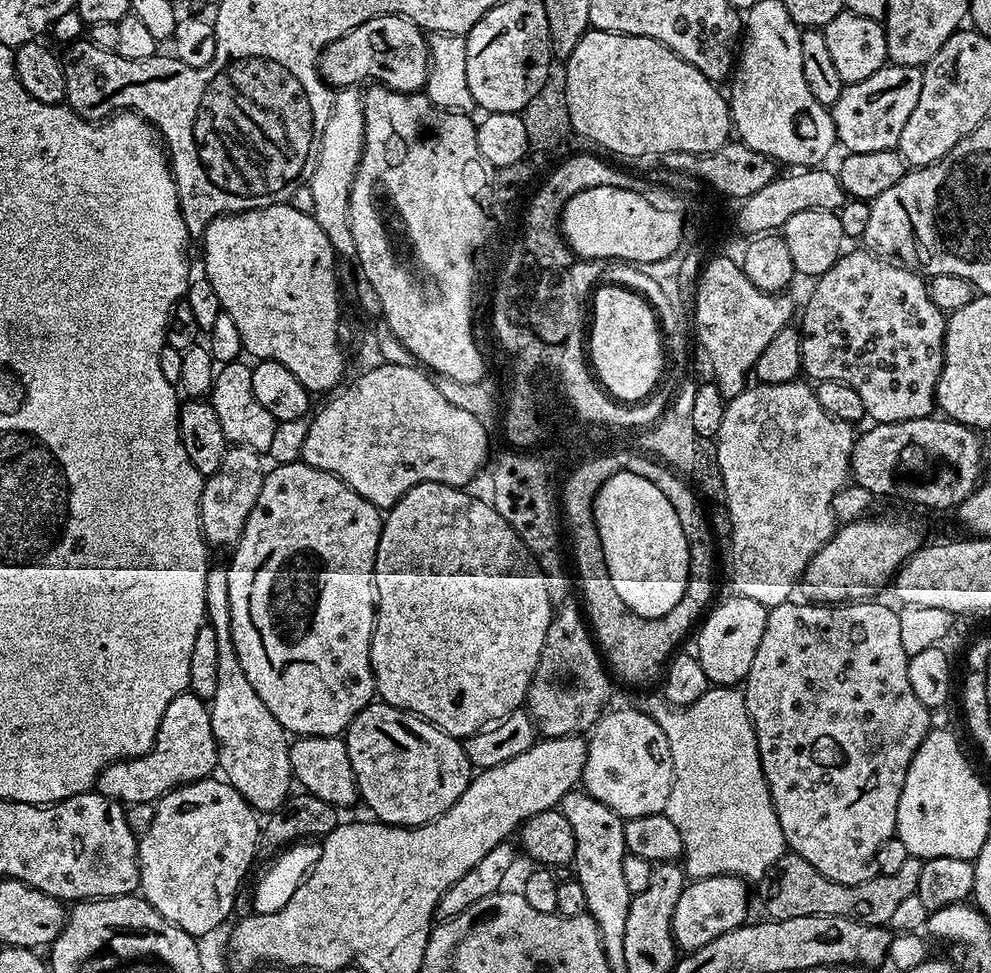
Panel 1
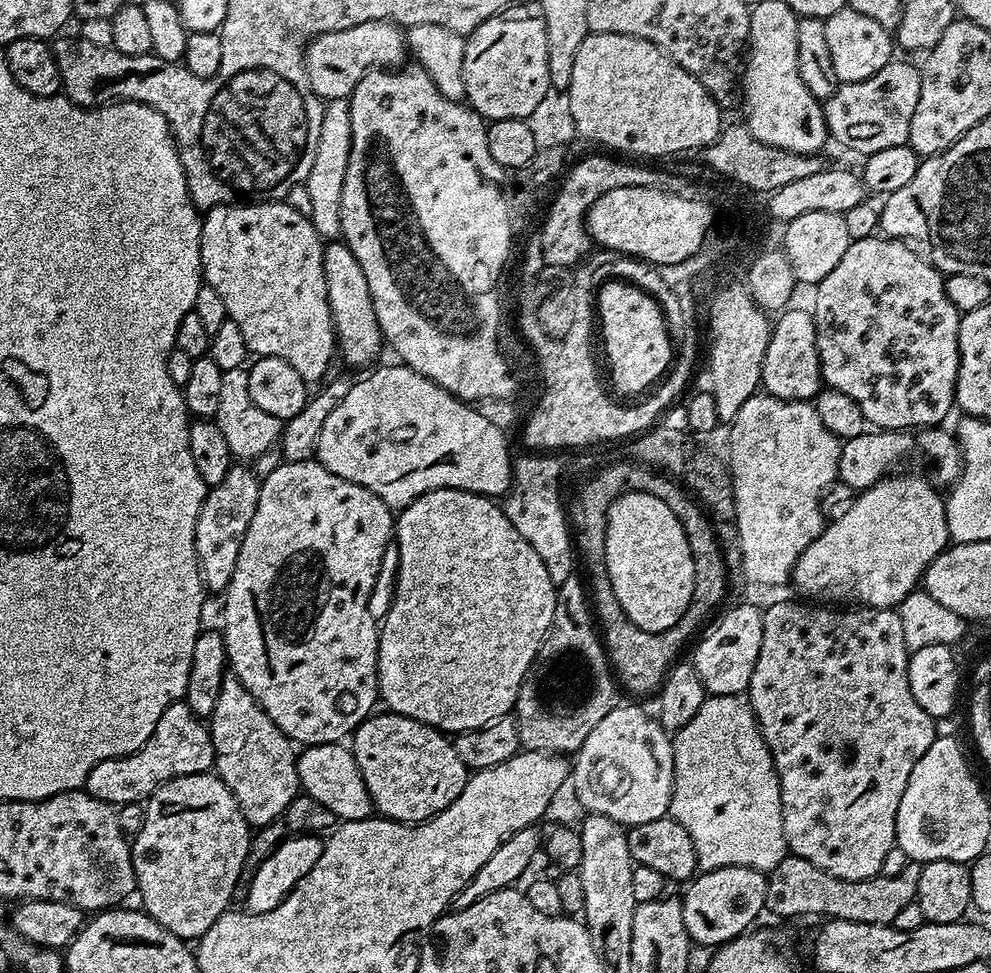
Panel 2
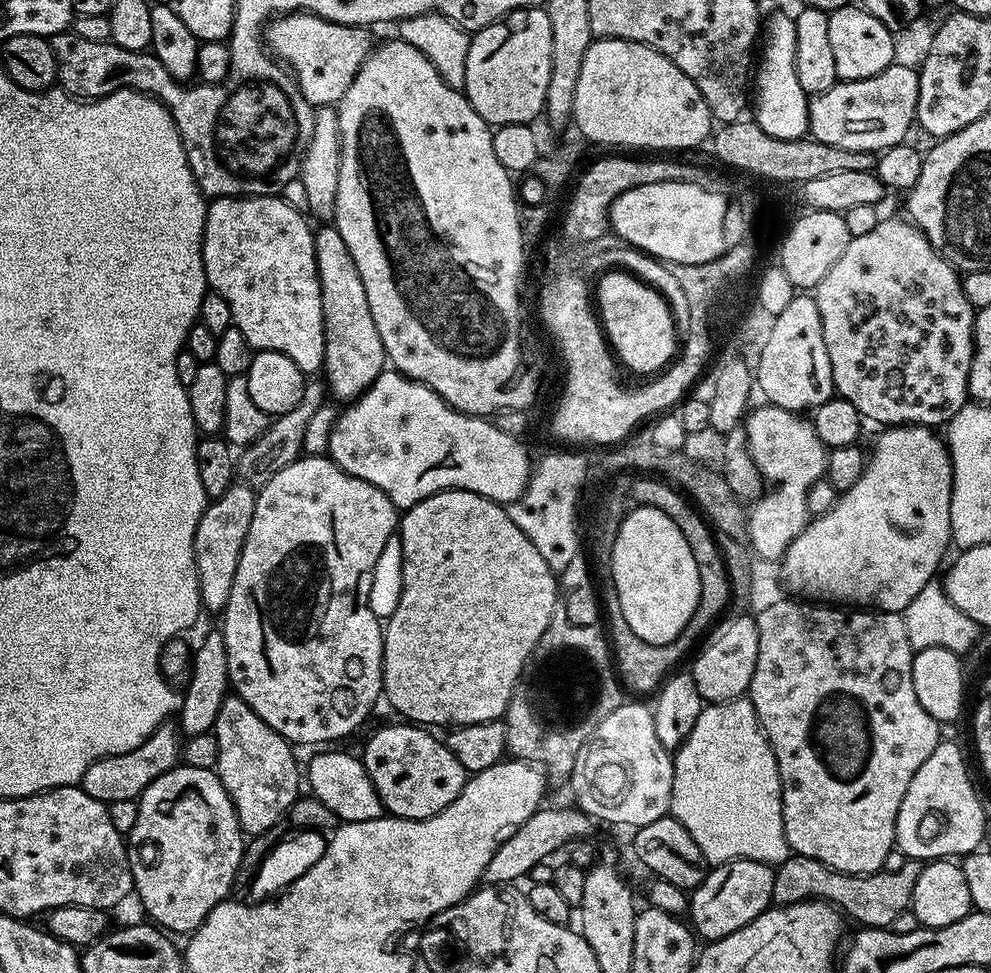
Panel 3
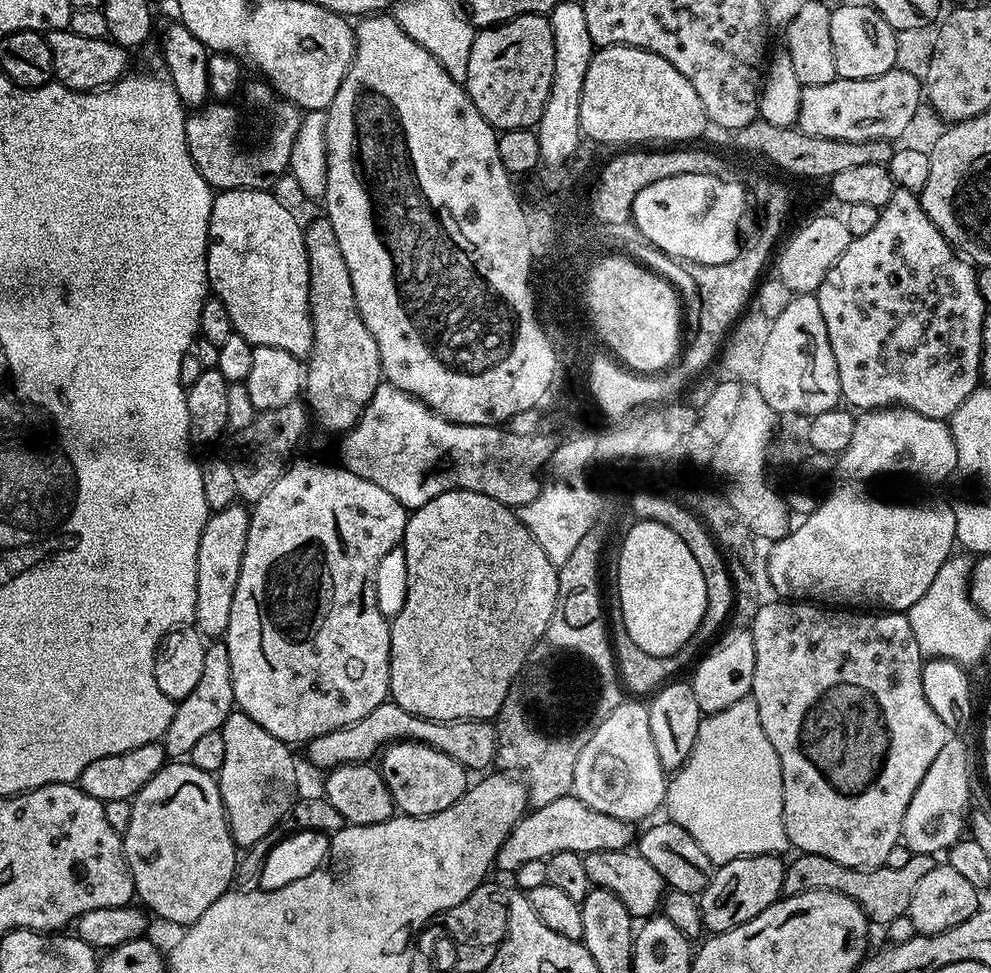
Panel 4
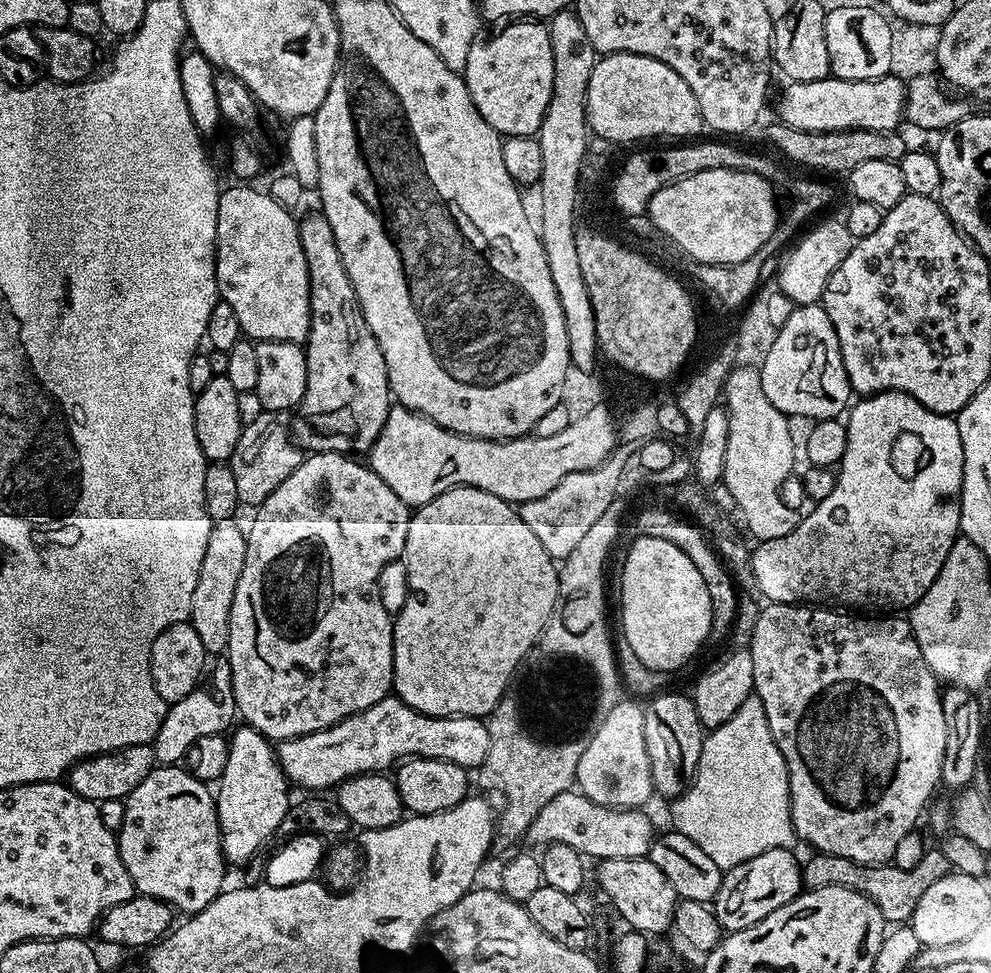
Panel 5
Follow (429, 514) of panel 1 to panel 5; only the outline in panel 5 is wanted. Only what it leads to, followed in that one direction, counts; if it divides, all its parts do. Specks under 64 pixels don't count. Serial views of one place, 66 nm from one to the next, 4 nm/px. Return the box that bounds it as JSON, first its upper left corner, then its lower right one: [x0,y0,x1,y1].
[392,488,560,718]

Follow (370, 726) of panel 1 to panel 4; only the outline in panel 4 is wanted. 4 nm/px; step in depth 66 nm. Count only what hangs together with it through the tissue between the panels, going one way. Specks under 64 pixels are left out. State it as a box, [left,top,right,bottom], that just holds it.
[378,740,470,816]

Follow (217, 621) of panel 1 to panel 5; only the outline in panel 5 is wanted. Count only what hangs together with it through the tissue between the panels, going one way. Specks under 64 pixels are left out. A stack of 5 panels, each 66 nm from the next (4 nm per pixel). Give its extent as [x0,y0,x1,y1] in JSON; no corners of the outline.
[216,725,292,865]

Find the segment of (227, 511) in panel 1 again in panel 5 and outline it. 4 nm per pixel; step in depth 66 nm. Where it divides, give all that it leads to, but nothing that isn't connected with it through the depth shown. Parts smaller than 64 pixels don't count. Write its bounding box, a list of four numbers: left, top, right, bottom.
[190,519,248,654]

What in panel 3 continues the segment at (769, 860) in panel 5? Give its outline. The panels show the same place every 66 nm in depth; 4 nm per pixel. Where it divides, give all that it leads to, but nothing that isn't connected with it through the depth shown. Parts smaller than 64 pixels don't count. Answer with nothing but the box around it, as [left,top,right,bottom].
[687,860,774,942]

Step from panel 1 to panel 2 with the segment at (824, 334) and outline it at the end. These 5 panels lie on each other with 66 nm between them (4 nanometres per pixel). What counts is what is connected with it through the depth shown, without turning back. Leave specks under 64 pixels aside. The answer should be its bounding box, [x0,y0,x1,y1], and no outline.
[810,235,962,430]

